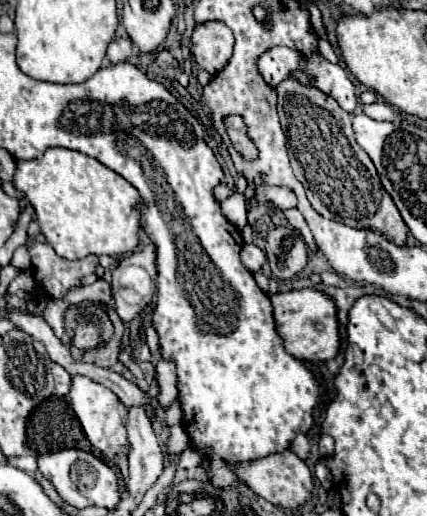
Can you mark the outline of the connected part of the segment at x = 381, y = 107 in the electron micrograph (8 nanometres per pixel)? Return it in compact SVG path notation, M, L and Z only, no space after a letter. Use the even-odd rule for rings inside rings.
M383 100L373 102L373 104L365 104L363 112L373 118L373 120L389 120L389 122L401 122L401 116Z

